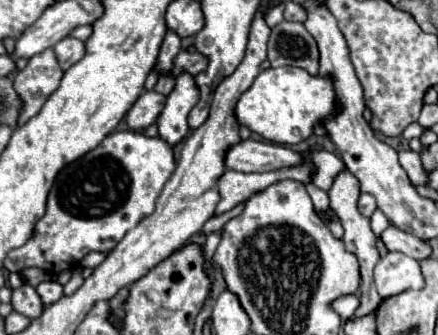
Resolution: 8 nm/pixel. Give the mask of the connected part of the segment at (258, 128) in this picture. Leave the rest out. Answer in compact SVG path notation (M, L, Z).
M269 67L261 71L253 85L241 95L235 113L241 125L247 125L263 139L281 145L297 145L309 139L313 129L323 125L325 119L337 117L341 113L341 105L337 101L331 75L309 75L299 67Z

